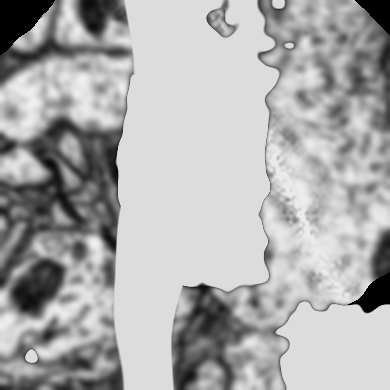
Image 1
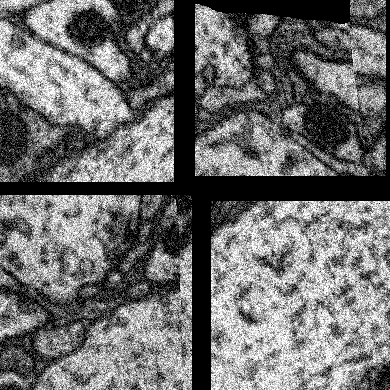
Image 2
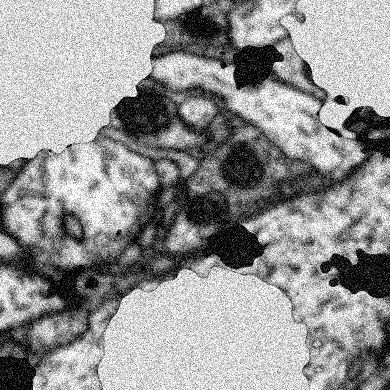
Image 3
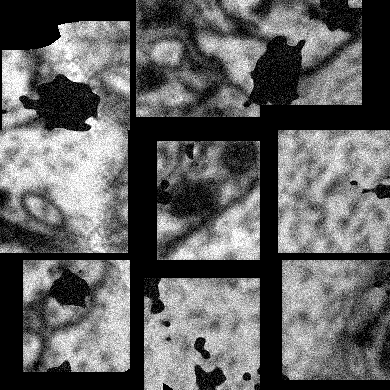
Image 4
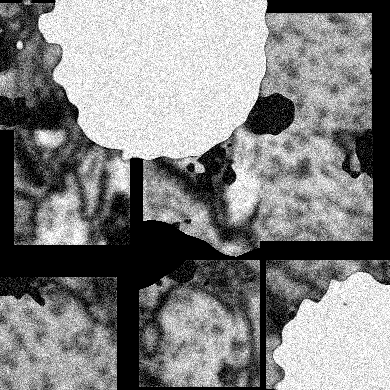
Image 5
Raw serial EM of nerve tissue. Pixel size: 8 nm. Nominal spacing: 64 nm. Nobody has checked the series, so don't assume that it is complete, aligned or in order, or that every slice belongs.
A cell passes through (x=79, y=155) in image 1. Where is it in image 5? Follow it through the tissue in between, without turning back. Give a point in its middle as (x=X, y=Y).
(x=47, y=131)

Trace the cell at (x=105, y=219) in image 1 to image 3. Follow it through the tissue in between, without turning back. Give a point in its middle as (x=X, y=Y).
(x=168, y=175)

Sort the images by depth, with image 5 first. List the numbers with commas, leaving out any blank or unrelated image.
5, 4, 3, 2, 1

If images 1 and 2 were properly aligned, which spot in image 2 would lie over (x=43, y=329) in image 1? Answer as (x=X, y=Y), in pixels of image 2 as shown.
(x=38, y=233)

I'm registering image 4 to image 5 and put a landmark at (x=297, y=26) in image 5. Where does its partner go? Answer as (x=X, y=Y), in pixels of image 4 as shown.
(x=224, y=329)

